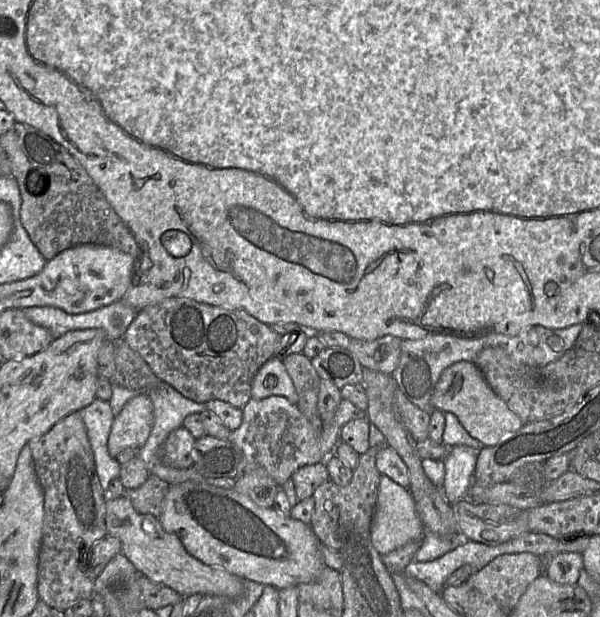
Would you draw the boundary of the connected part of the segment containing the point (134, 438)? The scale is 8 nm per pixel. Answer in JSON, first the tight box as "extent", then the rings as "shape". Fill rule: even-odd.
{"extent":[108,393,154,458],"shape":[[[147,393],[131,398],[115,415],[108,437],[108,451],[115,458],[126,448],[136,452],[146,443],[154,421],[153,403]]]}

